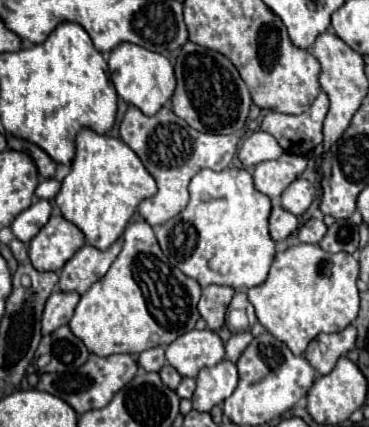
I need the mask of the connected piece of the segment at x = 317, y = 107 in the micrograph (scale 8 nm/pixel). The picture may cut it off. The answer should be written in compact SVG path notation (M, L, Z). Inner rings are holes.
M322 91L306 113L286 115L268 111L260 123L260 129L274 135L284 151L308 155L322 143L322 123L328 113L328 105L328 95Z

